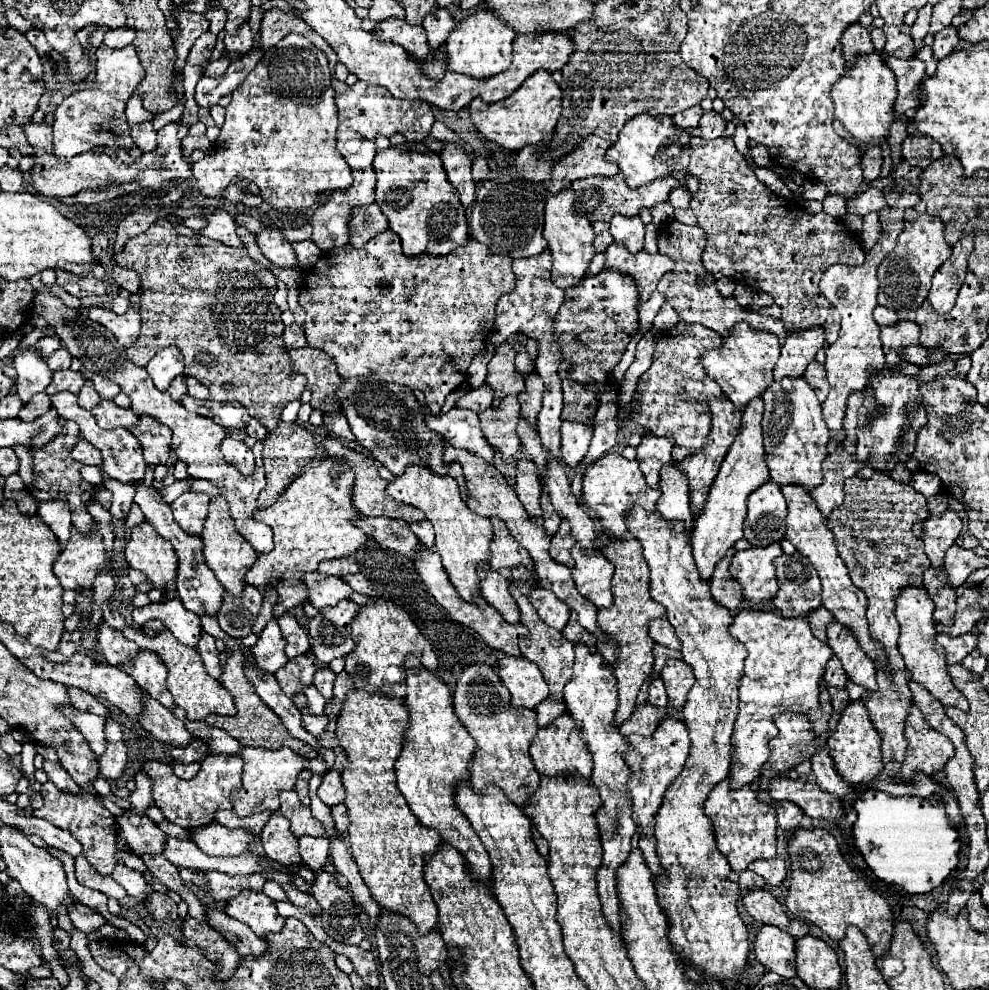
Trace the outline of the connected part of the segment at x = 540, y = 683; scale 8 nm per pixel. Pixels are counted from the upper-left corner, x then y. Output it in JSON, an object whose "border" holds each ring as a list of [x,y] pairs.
{"border":[[[504,657],[500,661],[498,675],[508,687],[514,707],[534,709],[548,697],[548,685],[542,673],[526,657]]]}

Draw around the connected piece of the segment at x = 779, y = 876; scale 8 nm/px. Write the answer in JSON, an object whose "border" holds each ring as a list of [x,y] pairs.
{"border":[[[758,859],[758,861],[752,861],[748,869],[760,875],[768,885],[778,885],[786,877],[786,863],[782,859],[770,859],[770,861]]]}

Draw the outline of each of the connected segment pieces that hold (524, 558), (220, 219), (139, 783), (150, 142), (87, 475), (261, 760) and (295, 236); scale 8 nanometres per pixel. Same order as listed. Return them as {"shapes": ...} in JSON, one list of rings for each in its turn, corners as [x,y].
{"shapes":[[[[492,517],[490,521],[492,521],[492,531],[494,531],[494,539],[490,543],[490,569],[498,571],[506,579],[512,577],[512,567],[532,569],[530,555],[508,533],[506,523],[498,521],[498,517]]],[[[214,209],[212,213],[204,211],[202,217],[208,223],[206,223],[206,227],[202,227],[198,231],[198,235],[204,235],[208,239],[216,239],[216,241],[220,241],[220,243],[224,243],[228,247],[242,247],[238,235],[234,231],[234,221],[226,211],[222,211],[222,209]]],[[[138,771],[134,779],[136,779],[136,791],[132,791],[128,797],[128,801],[132,803],[130,811],[144,815],[146,807],[154,803],[152,801],[152,779],[148,775],[144,775],[142,771]]],[[[150,121],[138,123],[138,125],[132,127],[132,139],[138,145],[138,149],[142,149],[144,153],[154,151],[154,147],[156,147],[156,129],[152,127]]],[[[86,465],[86,467],[82,467],[80,473],[82,473],[82,477],[84,477],[88,483],[92,483],[92,485],[102,485],[102,481],[104,481],[100,467],[90,467],[90,465]]],[[[242,747],[238,751],[238,757],[242,757],[242,761],[244,761],[242,789],[230,793],[230,801],[232,801],[232,811],[238,813],[240,817],[248,817],[250,813],[258,813],[258,811],[266,811],[266,809],[276,811],[280,807],[278,793],[294,789],[298,773],[302,771],[302,765],[304,765],[304,759],[288,747],[282,747],[278,751],[268,751],[268,749],[260,749],[260,747],[258,749]]],[[[306,223],[306,227],[290,229],[290,231],[284,231],[284,233],[286,233],[286,239],[288,239],[288,241],[302,241],[302,239],[310,239],[310,235],[312,235],[312,225]]]]}

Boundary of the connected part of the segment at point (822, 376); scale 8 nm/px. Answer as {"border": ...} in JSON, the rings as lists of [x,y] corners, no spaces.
{"border":[[[812,361],[812,363],[808,365],[808,369],[804,371],[802,377],[806,377],[808,385],[816,391],[818,401],[824,403],[824,399],[826,399],[826,395],[828,395],[828,381],[826,381],[826,369],[824,369],[824,365],[820,365],[818,361]]]}

